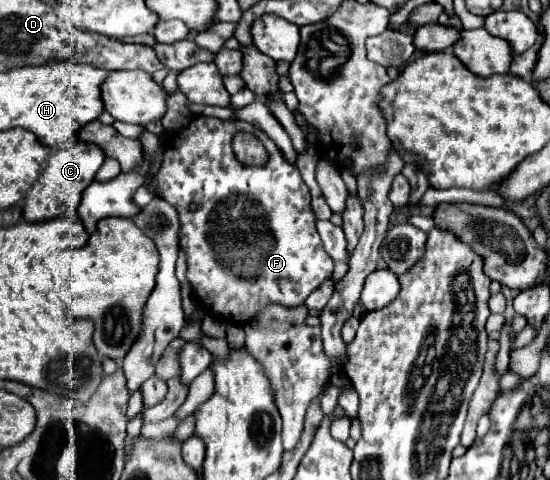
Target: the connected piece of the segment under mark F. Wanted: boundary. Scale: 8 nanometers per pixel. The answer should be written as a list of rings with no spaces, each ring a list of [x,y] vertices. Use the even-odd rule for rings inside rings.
[[[194,116],[190,120],[190,124],[178,132],[174,132],[166,144],[166,150],[164,150],[164,158],[162,158],[162,164],[160,164],[160,170],[156,172],[156,184],[158,184],[158,196],[164,198],[168,204],[172,204],[178,212],[178,220],[180,220],[180,230],[178,230],[178,236],[180,236],[180,246],[184,248],[186,256],[188,256],[188,280],[192,282],[192,290],[194,290],[194,296],[212,312],[212,314],[218,314],[226,320],[232,320],[236,324],[246,324],[246,320],[250,320],[250,316],[254,316],[254,312],[258,312],[258,308],[264,308],[266,304],[286,304],[286,306],[298,306],[298,304],[304,304],[304,300],[310,296],[312,290],[316,290],[326,278],[332,276],[332,270],[334,270],[334,262],[330,260],[328,252],[322,248],[322,240],[318,240],[318,232],[314,228],[314,212],[312,212],[312,206],[310,206],[310,190],[308,186],[304,184],[300,172],[296,166],[292,166],[282,150],[268,138],[268,134],[264,130],[260,130],[258,126],[254,124],[246,124],[242,120],[220,120],[220,118],[208,118],[208,116]],[[236,132],[252,132],[256,138],[260,138],[260,142],[268,148],[270,152],[270,160],[268,164],[264,166],[246,166],[246,164],[240,164],[236,158],[234,158],[234,152],[232,152],[232,136]],[[192,202],[198,202],[200,208],[198,210],[190,210],[188,206]]]

